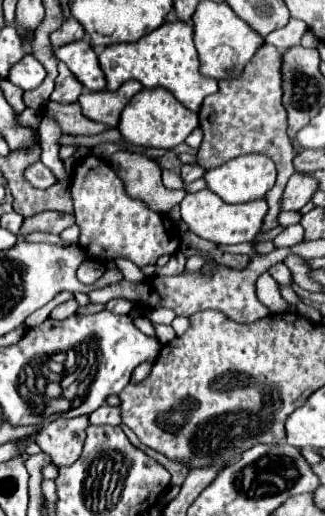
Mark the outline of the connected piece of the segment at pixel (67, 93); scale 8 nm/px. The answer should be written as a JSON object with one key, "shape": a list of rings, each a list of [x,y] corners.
{"shape":[[[58,63],[58,77],[56,77],[56,87],[50,95],[50,101],[58,101],[58,103],[76,103],[80,93],[82,93],[84,85],[80,85],[80,81],[76,81],[70,73],[70,69],[64,63]]]}

